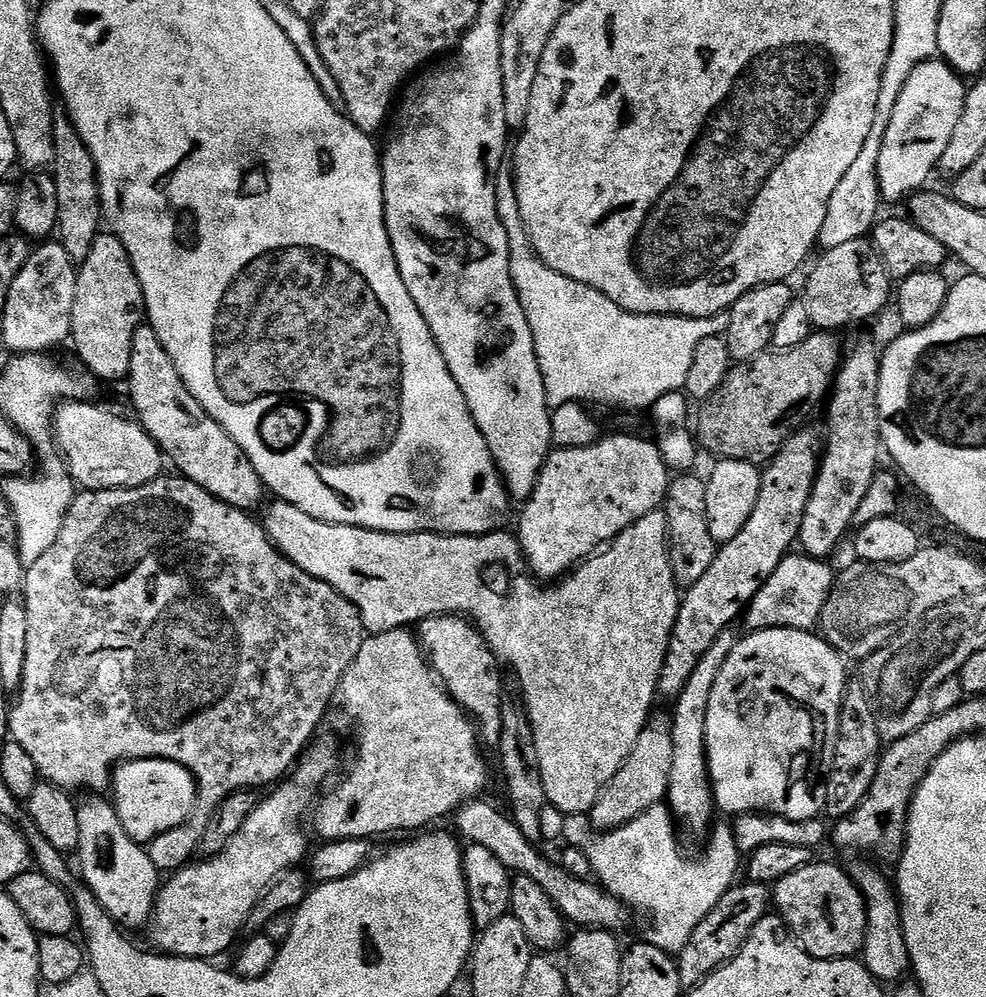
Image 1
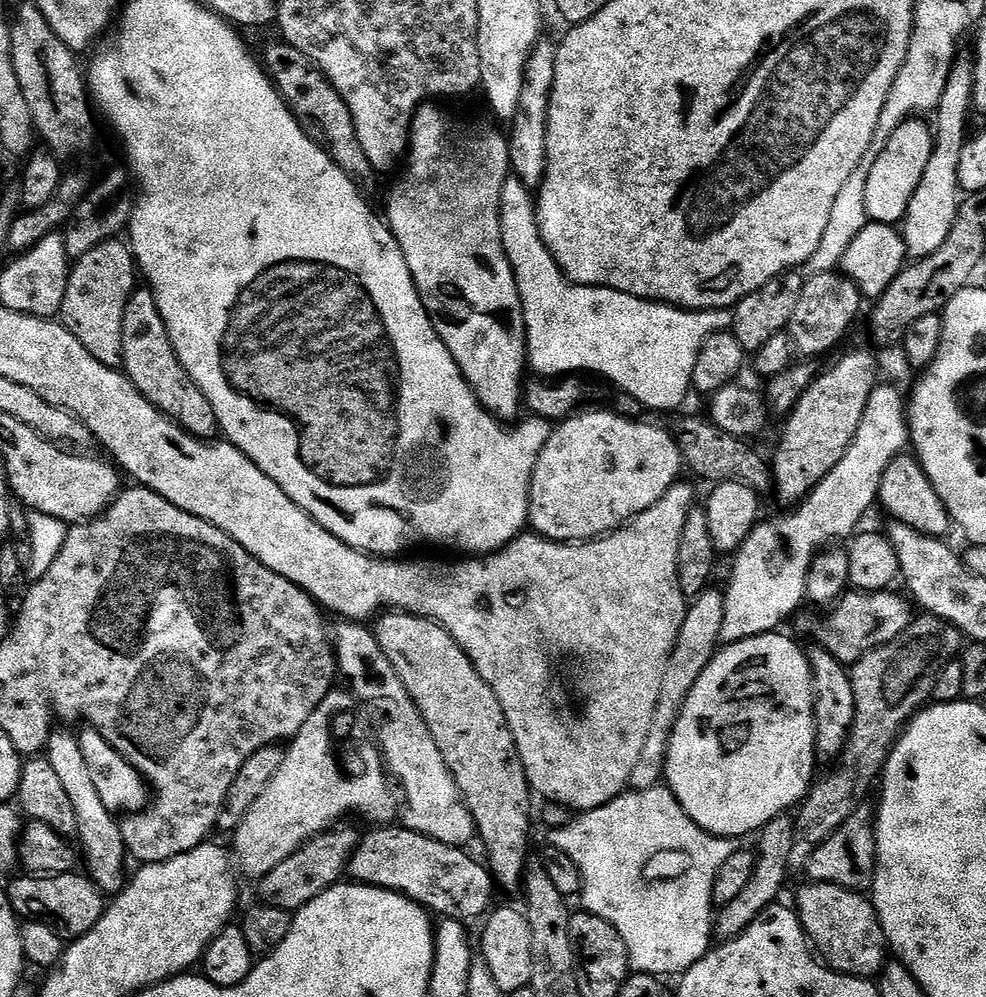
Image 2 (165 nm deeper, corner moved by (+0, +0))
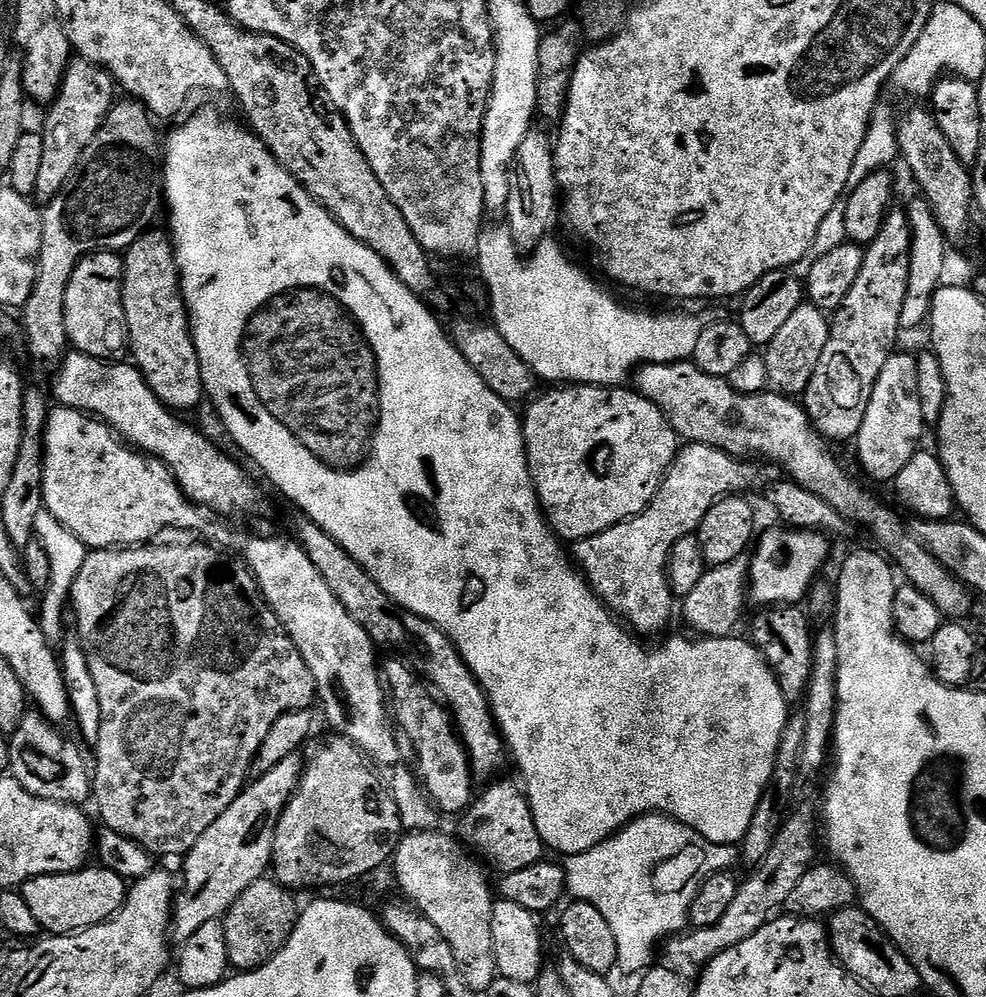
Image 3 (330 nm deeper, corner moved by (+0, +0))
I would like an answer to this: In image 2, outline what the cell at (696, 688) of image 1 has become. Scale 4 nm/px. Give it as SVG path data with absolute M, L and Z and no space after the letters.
M877 383L870 394L870 402L866 402L862 426L858 426L858 434L854 434L854 442L850 442L850 450L846 450L842 462L838 462L838 466L834 466L834 470L826 474L824 481L808 497L791 510L785 511L788 512L785 516L776 516L773 520L761 519L746 538L746 542L742 542L742 546L734 554L733 560L736 561L732 564L732 577L729 578L728 588L726 587L724 592L724 613L720 635L724 644L742 642L751 636L762 636L766 632L777 631L781 627L779 624L787 616L794 615L800 603L802 605L805 603L806 574L810 574L810 566L814 562L816 553L827 549L833 541L847 541L861 527L860 519L867 514L868 507L879 501L882 478L890 462L901 455L910 444L905 393L903 396L894 385L884 383Z

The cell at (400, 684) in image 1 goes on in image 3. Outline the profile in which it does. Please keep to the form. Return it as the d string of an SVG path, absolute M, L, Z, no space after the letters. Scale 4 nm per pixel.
M299 755L282 758L274 770L255 777L183 857L184 884L182 880L170 925L171 935L175 939L177 936L177 941L188 940L198 926L227 916L246 886L265 879L272 862L276 817L288 805L304 772L305 761L300 759Z

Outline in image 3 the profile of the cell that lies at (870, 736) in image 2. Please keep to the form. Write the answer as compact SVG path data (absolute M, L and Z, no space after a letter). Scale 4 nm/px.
M794 812L781 823L780 833L774 838L774 842L770 846L770 854L766 854L766 858L760 864L755 865L749 871L752 873L745 880L742 880L738 894L734 894L734 902L730 902L730 907L726 909L726 914L722 914L722 918L718 918L718 922L714 922L714 926L692 928L683 934L671 937L663 945L663 963L667 967L674 969L675 972L684 972L689 970L688 968L704 969L718 954L722 954L722 950L730 950L730 946L738 946L738 942L746 942L746 938L758 934L758 930L762 930L762 926L768 923L770 917L784 908L786 898L790 898L790 893L794 890L794 886L798 886L798 882L802 882L802 878L807 874L808 869L813 867L818 860L818 857L816 857L816 840L818 844L817 817L815 820L808 812Z

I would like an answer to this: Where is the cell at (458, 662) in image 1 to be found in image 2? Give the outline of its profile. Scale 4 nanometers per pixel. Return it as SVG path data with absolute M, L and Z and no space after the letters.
M388 610L375 621L374 631L386 658L390 658L410 698L414 698L426 726L430 726L430 734L434 734L434 742L438 742L438 750L442 750L446 766L450 766L450 774L454 774L454 782L458 782L466 806L476 820L479 843L482 842L488 847L486 857L488 871L492 873L493 879L503 891L505 888L508 892L519 893L525 881L530 859L528 835L532 832L534 793L528 784L526 770L522 766L522 758L514 742L514 734L510 734L506 714L494 690L478 674L462 646L458 646L452 635L435 620L430 620L426 616L412 616L409 612Z

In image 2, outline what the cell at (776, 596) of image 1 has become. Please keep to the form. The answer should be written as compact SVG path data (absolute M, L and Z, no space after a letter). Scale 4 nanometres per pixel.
M849 590L840 597L831 609L828 620L808 620L804 628L813 636L815 643L824 648L845 666L857 664L870 650L886 646L886 642L894 642L911 626L914 619L914 604L907 595L899 596L896 590L865 592Z

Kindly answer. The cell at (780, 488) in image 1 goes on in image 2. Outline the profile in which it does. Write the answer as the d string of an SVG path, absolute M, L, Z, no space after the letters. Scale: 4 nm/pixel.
M856 348L853 352L845 354L841 360L836 360L824 373L817 375L812 384L804 392L802 398L796 403L795 408L787 413L788 425L780 436L780 445L776 453L770 457L774 492L780 495L784 506L795 506L814 491L818 485L842 462L846 450L850 450L850 442L854 442L854 434L858 434L858 426L862 426L862 418L866 410L866 402L870 402L870 394L881 379L880 372L876 369L876 356L864 348Z

